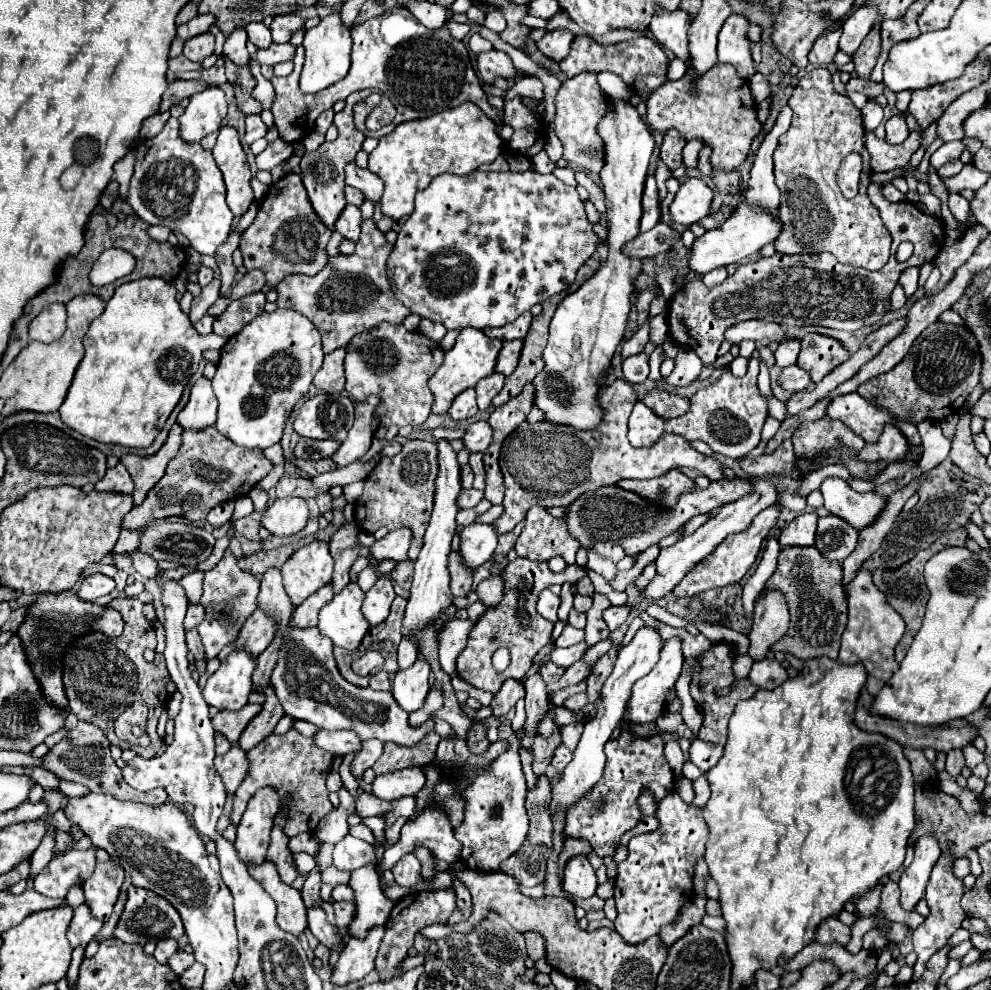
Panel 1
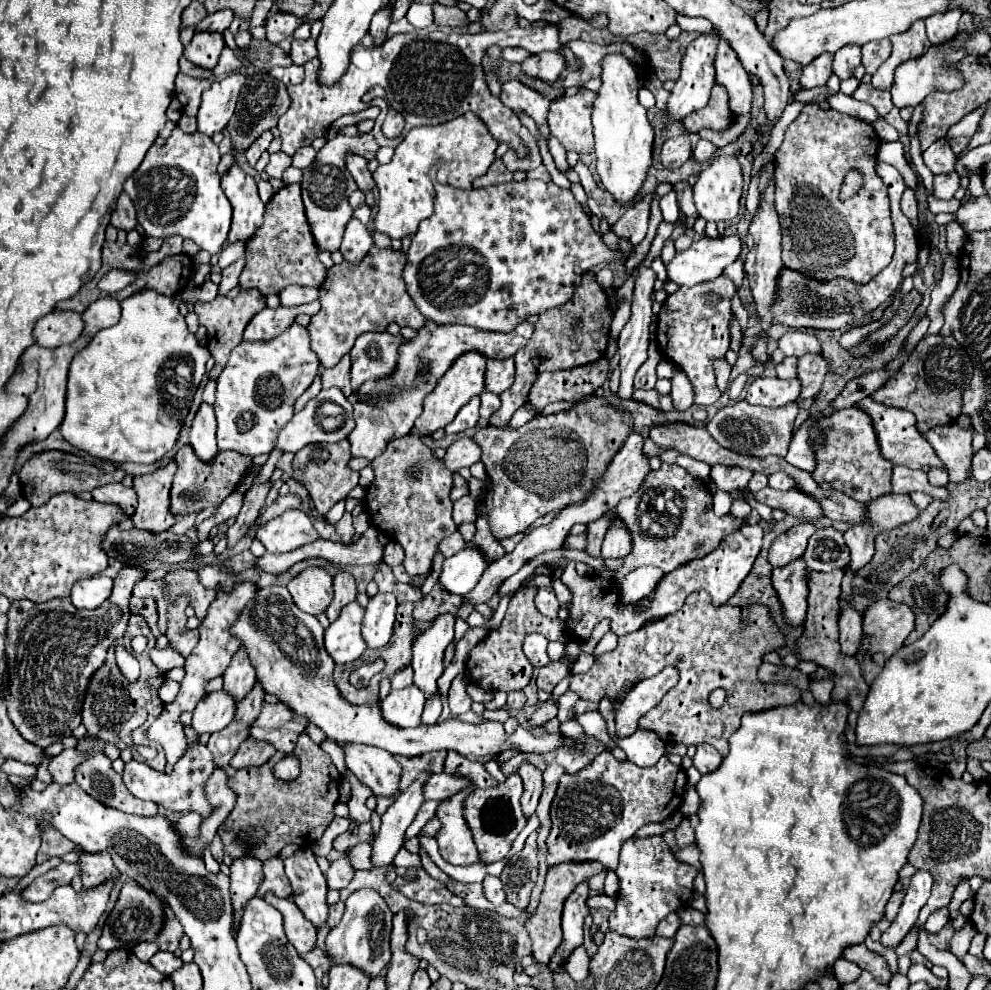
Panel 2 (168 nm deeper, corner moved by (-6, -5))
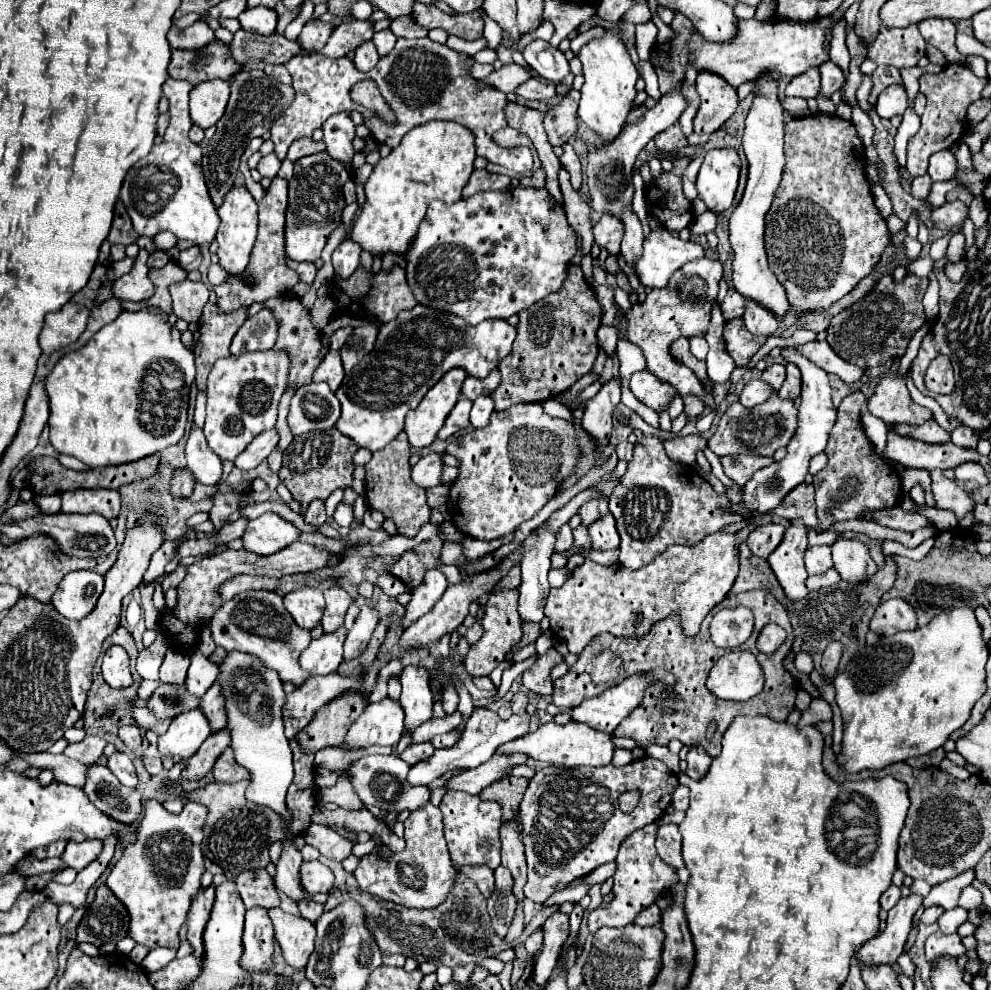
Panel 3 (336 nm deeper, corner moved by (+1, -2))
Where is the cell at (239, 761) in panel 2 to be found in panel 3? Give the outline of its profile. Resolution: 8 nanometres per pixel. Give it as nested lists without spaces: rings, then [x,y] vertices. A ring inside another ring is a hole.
[[[227,748],[221,752],[221,756],[213,766],[213,778],[217,782],[239,782],[239,780],[249,780],[249,774],[233,760],[233,750]]]

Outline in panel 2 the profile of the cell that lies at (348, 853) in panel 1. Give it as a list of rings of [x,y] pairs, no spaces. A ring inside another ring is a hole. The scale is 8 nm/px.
[[[342,853],[338,861],[334,861],[326,873],[326,881],[328,881],[328,889],[344,889],[354,877],[354,867],[350,863],[348,853]]]

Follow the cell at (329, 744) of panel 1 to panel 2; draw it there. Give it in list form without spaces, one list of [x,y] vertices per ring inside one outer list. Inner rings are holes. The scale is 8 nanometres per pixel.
[[[346,743],[342,747],[348,769],[368,785],[374,795],[396,795],[402,767],[392,753],[360,743]]]

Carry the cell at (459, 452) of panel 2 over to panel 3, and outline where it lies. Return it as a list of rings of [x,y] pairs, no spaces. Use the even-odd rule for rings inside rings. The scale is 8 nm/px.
[[[427,454],[421,456],[421,460],[411,468],[411,478],[417,486],[421,488],[431,488],[431,486],[439,486],[441,484],[441,458],[439,454]]]

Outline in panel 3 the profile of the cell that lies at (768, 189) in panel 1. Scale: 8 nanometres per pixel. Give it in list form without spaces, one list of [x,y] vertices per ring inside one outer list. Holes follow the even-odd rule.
[[[747,302],[747,310],[743,314],[743,322],[745,328],[753,334],[753,336],[771,336],[777,332],[779,322],[773,314],[769,314],[769,310],[765,310],[763,306],[759,306],[757,302]]]

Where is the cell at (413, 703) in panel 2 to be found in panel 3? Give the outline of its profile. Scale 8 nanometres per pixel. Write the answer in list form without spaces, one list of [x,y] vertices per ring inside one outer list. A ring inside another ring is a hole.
[[[381,700],[377,704],[369,704],[363,714],[353,722],[349,734],[345,736],[345,750],[361,750],[373,744],[393,746],[399,742],[403,734],[403,712],[399,702]]]

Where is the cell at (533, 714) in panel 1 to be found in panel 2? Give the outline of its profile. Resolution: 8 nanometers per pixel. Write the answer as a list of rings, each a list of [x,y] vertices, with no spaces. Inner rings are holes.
[[[524,761],[520,765],[520,777],[524,779],[524,795],[522,795],[522,809],[524,815],[530,817],[536,811],[538,799],[542,795],[542,771],[534,767],[530,761]]]

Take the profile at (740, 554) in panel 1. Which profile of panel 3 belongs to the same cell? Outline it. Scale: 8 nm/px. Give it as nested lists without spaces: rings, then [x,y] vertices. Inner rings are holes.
[[[721,532],[709,534],[693,546],[671,546],[637,570],[629,570],[621,562],[603,566],[587,558],[573,570],[569,584],[549,590],[543,612],[551,622],[551,630],[567,644],[571,654],[581,654],[601,632],[641,638],[649,634],[655,622],[671,614],[679,614],[683,634],[693,636],[711,608],[729,594],[737,570],[739,552],[735,550],[735,536]]]

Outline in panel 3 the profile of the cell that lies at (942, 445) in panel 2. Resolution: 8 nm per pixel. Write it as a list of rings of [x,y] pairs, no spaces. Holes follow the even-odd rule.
[[[927,420],[923,426],[907,426],[907,424],[897,424],[893,426],[893,430],[899,436],[909,436],[921,442],[929,442],[929,444],[939,444],[939,442],[949,442],[949,432],[945,432],[937,422]]]

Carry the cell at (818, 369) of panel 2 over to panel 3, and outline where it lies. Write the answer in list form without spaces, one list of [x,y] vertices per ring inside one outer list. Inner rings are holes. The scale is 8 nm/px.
[[[787,364],[787,378],[781,386],[781,390],[777,392],[781,398],[787,398],[787,400],[795,400],[801,392],[801,372],[797,366],[793,364]]]

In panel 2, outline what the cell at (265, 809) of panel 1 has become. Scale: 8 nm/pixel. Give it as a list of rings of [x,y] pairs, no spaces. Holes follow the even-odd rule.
[[[240,857],[232,863],[232,867],[230,867],[230,893],[232,893],[232,901],[234,901],[236,927],[240,923],[244,903],[258,891],[262,879],[264,879],[262,861],[256,861],[256,857]]]

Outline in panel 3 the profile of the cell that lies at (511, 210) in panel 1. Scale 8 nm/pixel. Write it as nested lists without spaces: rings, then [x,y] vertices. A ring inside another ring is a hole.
[[[519,186],[519,188],[511,188],[511,192],[481,192],[481,194],[467,198],[467,200],[459,200],[451,206],[447,206],[443,202],[431,202],[427,208],[427,216],[419,226],[415,242],[411,244],[411,248],[407,252],[407,268],[405,270],[407,270],[407,282],[409,282],[417,302],[431,306],[431,308],[437,308],[437,310],[457,314],[463,320],[467,320],[469,324],[479,324],[487,318],[509,318],[509,316],[529,308],[537,300],[557,292],[561,288],[565,276],[567,276],[567,266],[569,266],[571,258],[575,256],[575,252],[577,252],[577,236],[565,218],[563,206],[559,206],[553,198],[549,198],[547,190],[535,190],[535,188],[521,188]]]

